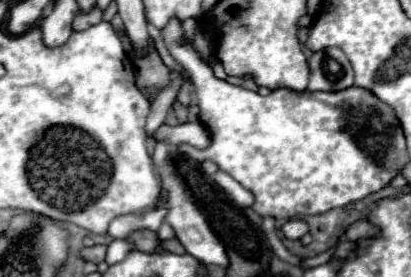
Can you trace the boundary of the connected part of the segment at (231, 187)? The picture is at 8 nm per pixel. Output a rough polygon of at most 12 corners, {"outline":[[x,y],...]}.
{"outline":[[218,170],[214,182],[236,206],[252,206],[252,194],[232,176]]}

